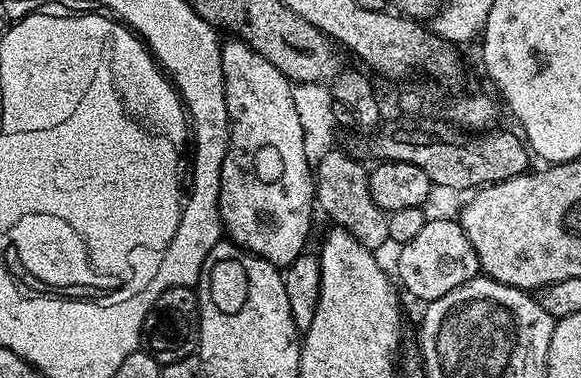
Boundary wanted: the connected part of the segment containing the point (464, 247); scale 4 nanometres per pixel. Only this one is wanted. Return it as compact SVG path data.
M436 217L425 220L421 231L404 246L399 248L398 275L407 291L421 302L442 299L454 287L462 287L462 283L473 281L481 272L480 260L466 239L466 231L459 220L448 217Z

